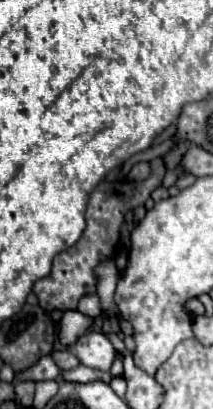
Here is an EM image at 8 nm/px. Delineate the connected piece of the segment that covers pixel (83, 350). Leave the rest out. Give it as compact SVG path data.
M101 332L83 334L75 342L75 354L81 364L97 370L109 370L115 360L115 348Z

